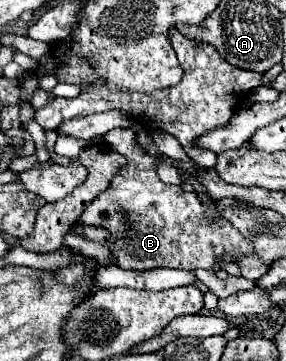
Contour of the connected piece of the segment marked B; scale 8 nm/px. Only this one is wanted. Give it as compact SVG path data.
M117 128L107 132L105 142L123 158L127 164L113 176L109 188L101 192L79 216L77 226L87 228L105 228L107 242L99 244L85 238L81 232L67 232L65 244L85 258L95 258L99 264L111 264L129 270L153 270L153 268L181 268L181 270L197 270L211 268L215 264L215 256L219 254L239 254L241 274L247 280L257 280L265 274L265 266L253 254L253 246L241 238L237 230L225 220L219 218L209 222L203 216L201 200L195 192L185 192L181 186L169 186L157 176L157 158L149 156L141 146L137 146L135 132L131 128Z

